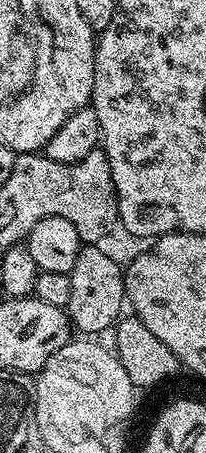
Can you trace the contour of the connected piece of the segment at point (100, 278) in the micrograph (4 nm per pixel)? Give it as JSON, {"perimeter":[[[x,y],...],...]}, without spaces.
{"perimeter":[[[84,245],[77,253],[77,261],[70,273],[69,305],[65,308],[76,332],[81,331],[79,333],[87,337],[99,337],[102,331],[110,332],[116,326],[125,311],[123,273],[124,268],[101,253],[96,245]]]}

